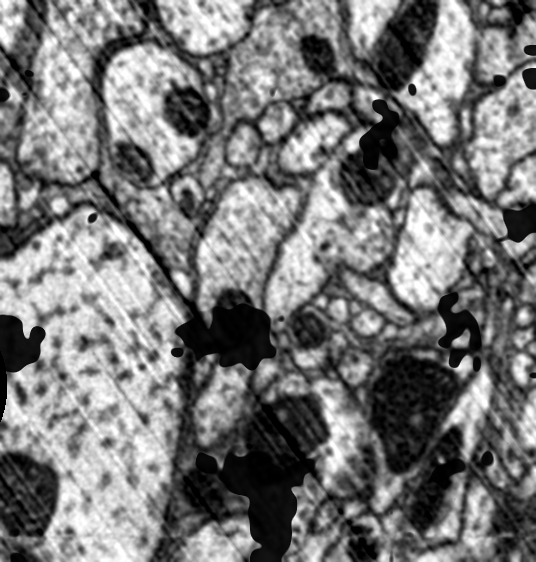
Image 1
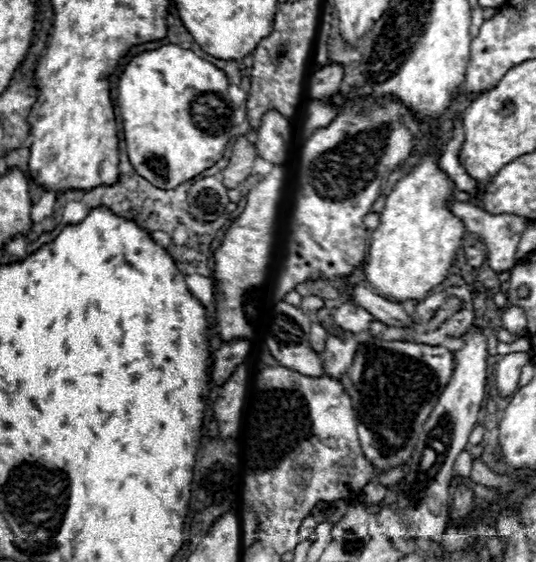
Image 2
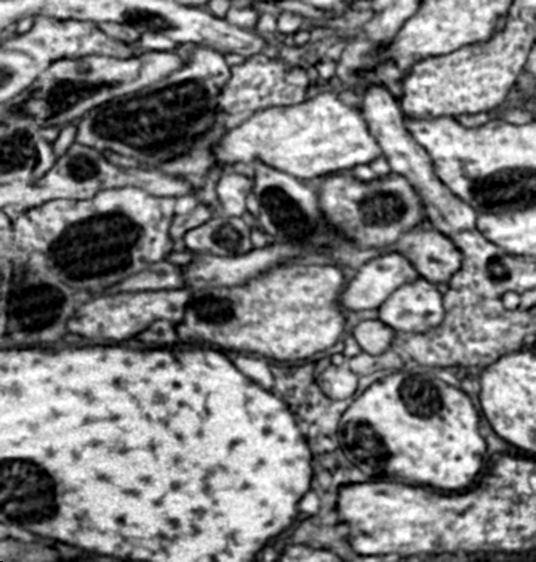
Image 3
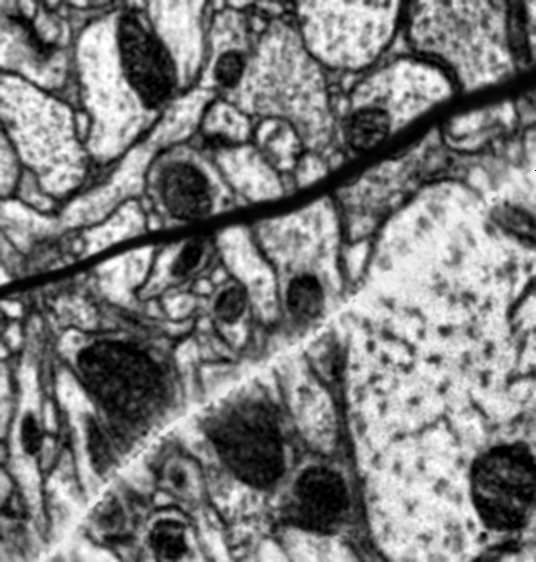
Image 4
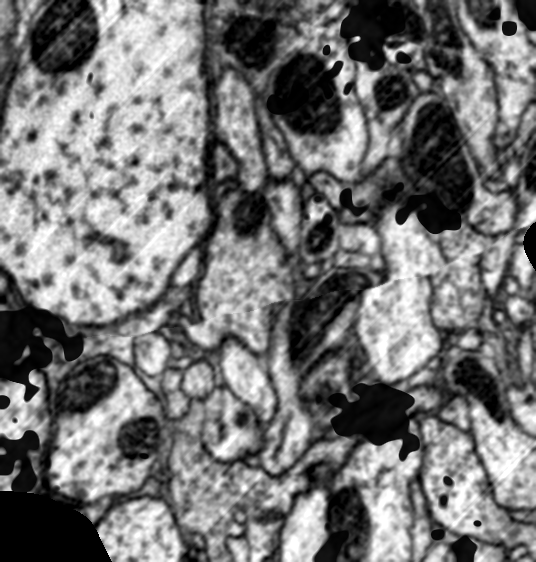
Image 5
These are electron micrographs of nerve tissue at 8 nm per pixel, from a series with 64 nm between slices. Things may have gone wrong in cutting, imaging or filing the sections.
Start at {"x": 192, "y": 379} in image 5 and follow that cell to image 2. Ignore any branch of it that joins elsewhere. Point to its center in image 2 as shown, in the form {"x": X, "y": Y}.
{"x": 277, "y": 138}

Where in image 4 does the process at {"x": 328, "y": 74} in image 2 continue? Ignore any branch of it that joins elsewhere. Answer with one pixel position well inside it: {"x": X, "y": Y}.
{"x": 222, "y": 122}

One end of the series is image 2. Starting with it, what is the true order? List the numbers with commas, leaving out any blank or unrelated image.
2, 1, 4, 3, 5

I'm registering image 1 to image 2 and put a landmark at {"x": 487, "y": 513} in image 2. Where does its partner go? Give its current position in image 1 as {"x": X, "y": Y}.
{"x": 506, "y": 515}

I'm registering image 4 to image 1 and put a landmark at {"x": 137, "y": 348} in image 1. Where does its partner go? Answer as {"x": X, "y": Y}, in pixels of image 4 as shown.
{"x": 386, "y": 339}

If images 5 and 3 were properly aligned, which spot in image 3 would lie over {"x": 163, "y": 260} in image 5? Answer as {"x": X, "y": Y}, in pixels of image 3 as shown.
{"x": 248, "y": 395}

